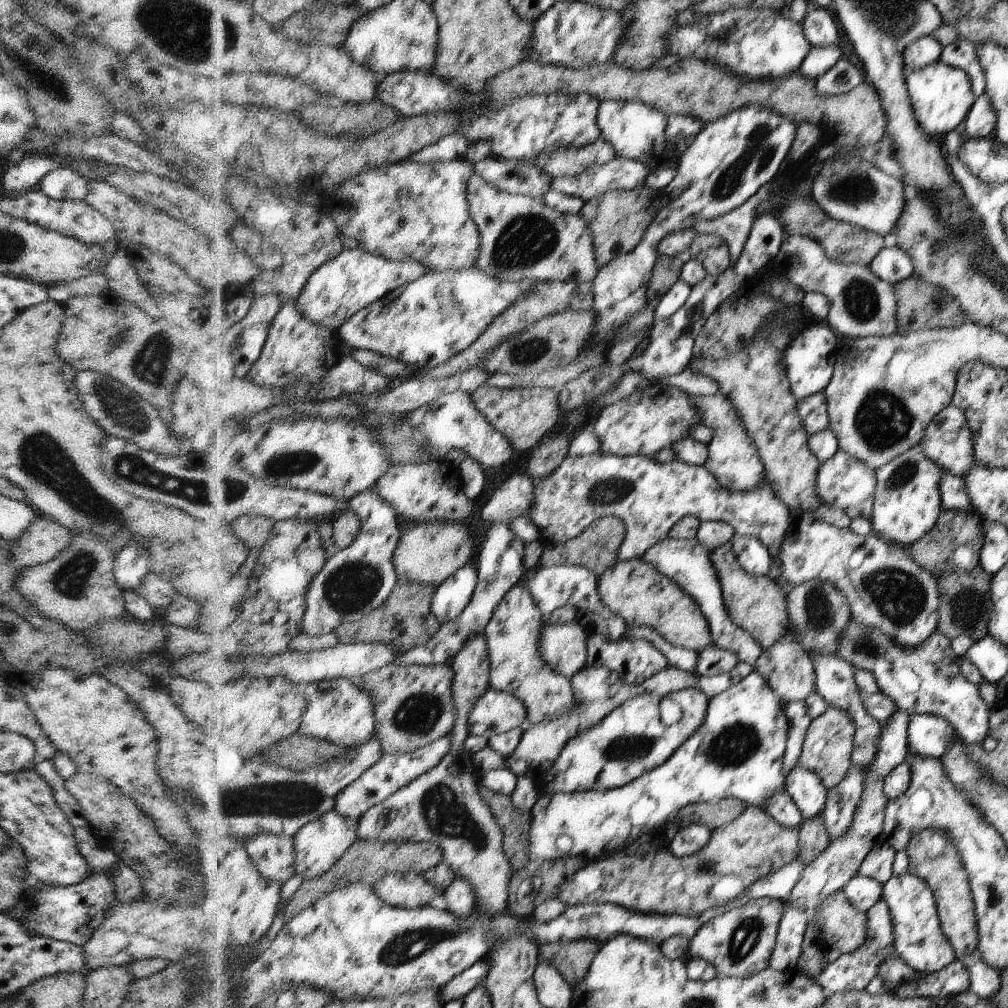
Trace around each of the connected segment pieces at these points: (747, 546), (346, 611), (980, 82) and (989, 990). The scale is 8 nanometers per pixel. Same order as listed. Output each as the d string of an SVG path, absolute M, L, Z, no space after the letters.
M734 536L734 553L738 556L739 564L748 574L757 577L767 577L773 566L770 551L756 537Z
M375 487L363 493L357 494L350 502L350 508L356 511L361 518L360 536L348 548L337 550L324 570L316 577L309 590L310 613L303 622L304 632L310 636L320 636L334 632L338 626L344 626L344 622L360 622L374 614L395 592L399 580L399 570L396 564L396 551L400 541L403 540L402 516L391 502L384 500Z
M962 38L956 39L956 42L943 48L939 59L948 66L967 71L976 99L985 92L986 77L973 42Z
M976 950L970 956L960 960L967 964L971 972L970 990L983 999L995 997L998 991L998 972L981 959L980 951Z

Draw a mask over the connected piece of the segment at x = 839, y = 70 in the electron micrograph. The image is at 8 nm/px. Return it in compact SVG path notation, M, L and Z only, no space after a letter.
M839 58L829 71L816 78L817 93L824 96L843 95L862 82L862 74L844 58Z

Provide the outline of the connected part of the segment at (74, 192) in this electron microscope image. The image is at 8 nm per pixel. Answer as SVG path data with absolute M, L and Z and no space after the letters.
M63 165L45 174L37 189L56 200L82 200L88 192L88 181L88 175L74 172L70 167Z

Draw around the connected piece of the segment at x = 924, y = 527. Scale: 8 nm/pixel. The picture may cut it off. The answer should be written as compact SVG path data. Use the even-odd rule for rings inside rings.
M918 444L899 454L877 472L878 486L874 496L874 512L870 516L872 533L889 543L908 548L930 532L943 512L940 483L943 468L923 453Z

